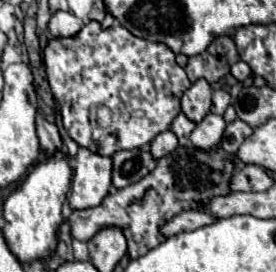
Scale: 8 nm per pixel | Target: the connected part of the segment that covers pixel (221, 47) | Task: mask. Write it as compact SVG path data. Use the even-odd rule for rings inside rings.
M217 36L205 52L189 58L187 70L191 70L195 78L205 78L209 84L213 84L229 74L229 68L237 60L239 54L235 50L235 42L229 36Z

